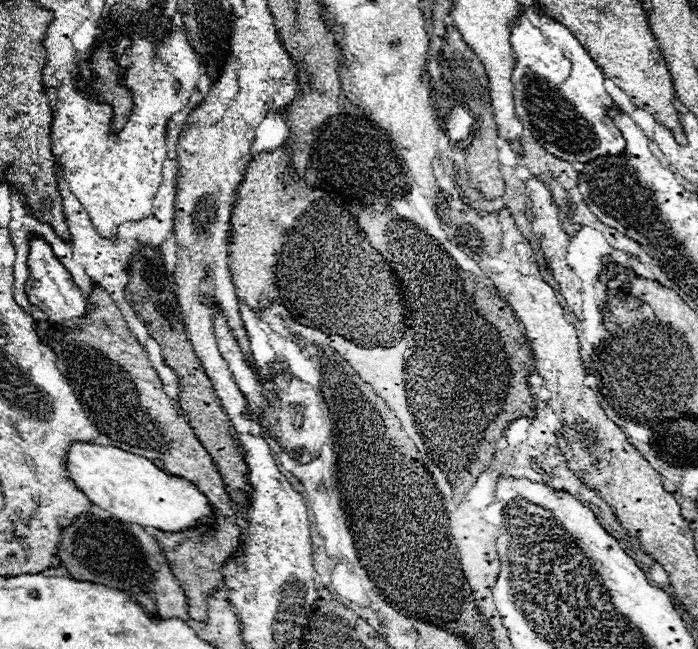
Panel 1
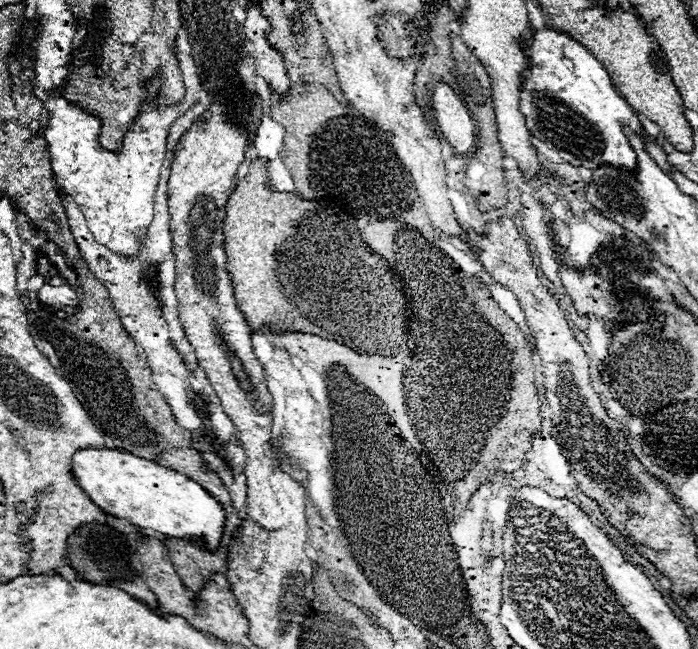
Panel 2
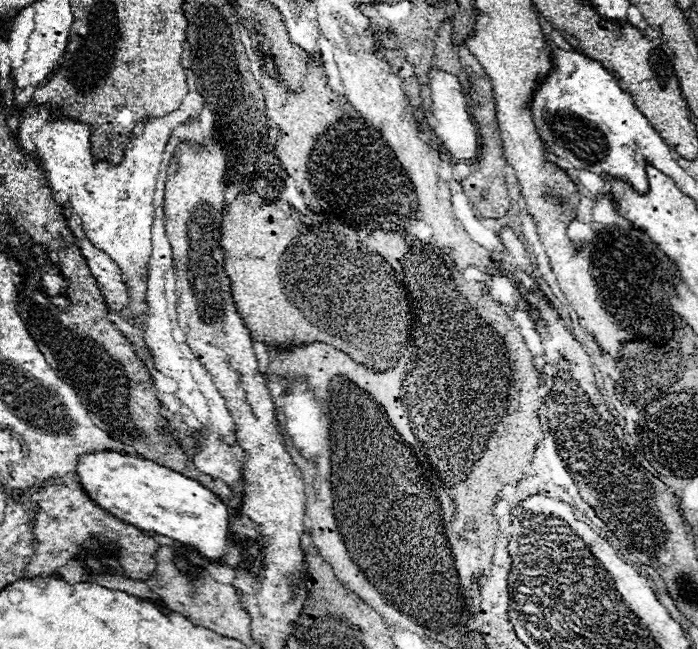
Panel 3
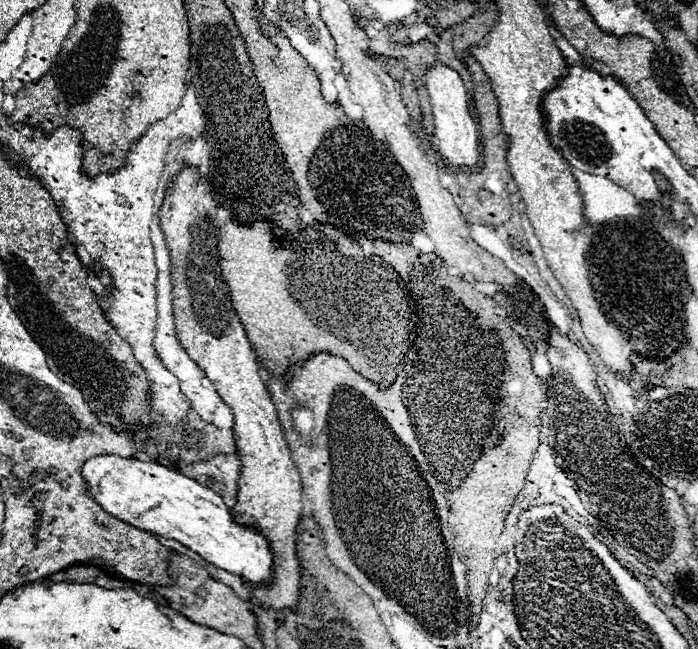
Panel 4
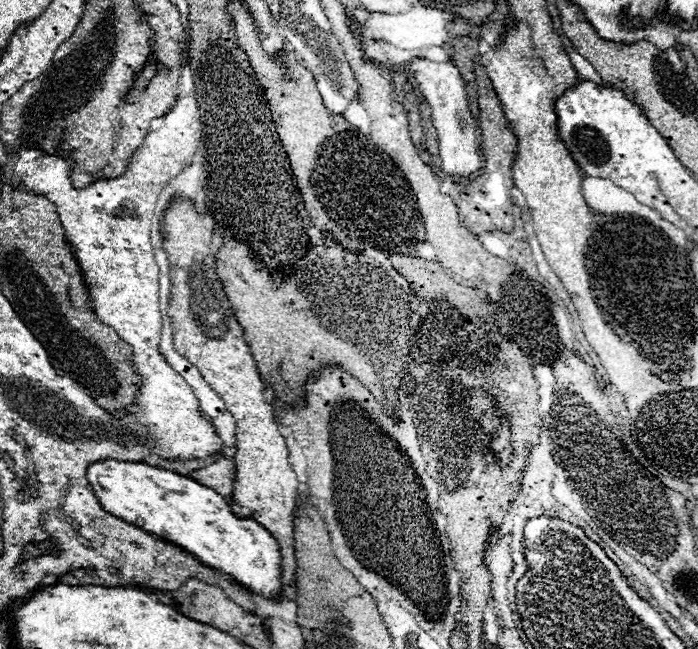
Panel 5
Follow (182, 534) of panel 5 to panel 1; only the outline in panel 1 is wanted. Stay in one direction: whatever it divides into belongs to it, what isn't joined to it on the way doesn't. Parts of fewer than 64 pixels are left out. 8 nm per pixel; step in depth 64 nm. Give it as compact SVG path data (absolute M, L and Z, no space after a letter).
M74 442L66 454L66 470L68 478L92 504L110 512L118 520L170 532L190 528L196 522L212 522L212 508L196 486L178 476L168 476L150 460L116 446Z

